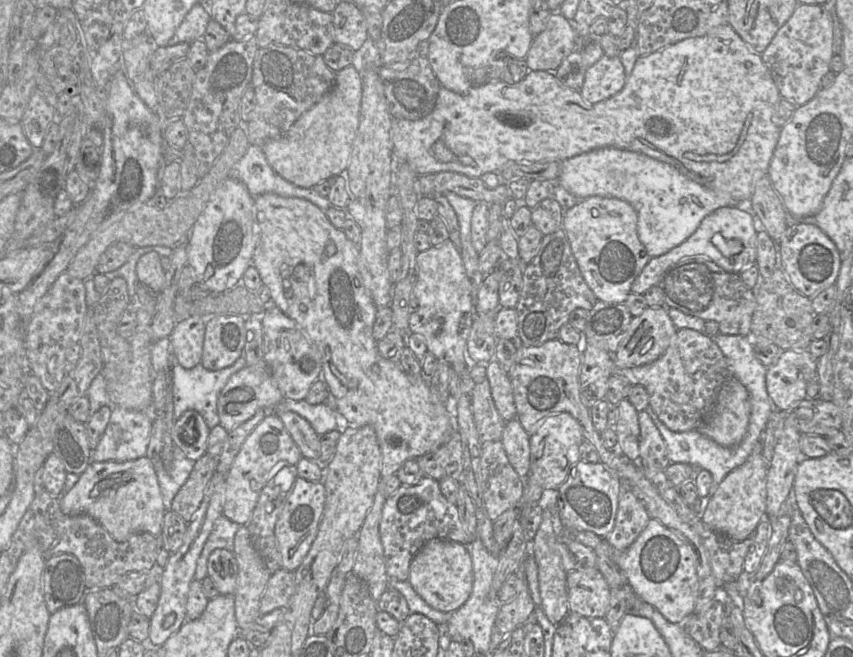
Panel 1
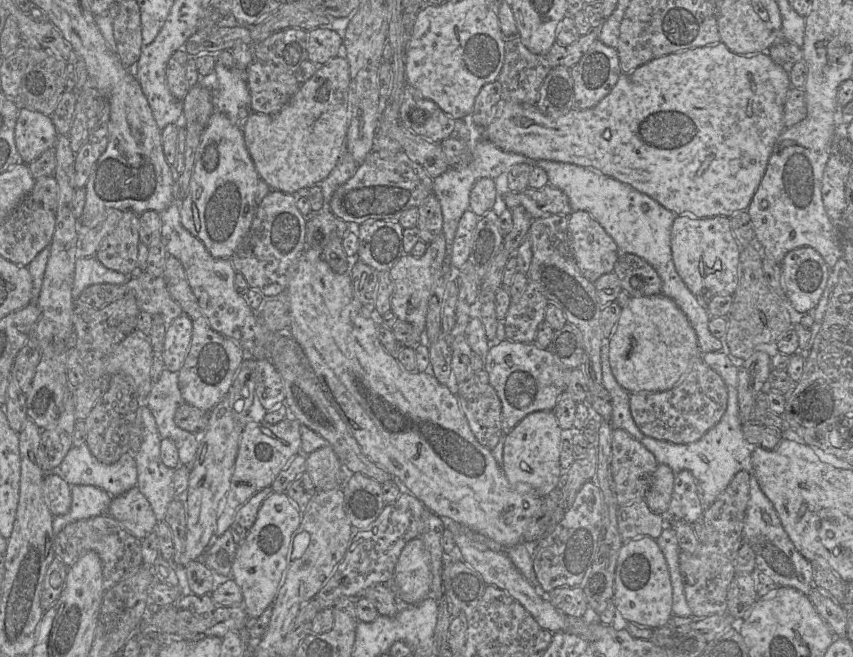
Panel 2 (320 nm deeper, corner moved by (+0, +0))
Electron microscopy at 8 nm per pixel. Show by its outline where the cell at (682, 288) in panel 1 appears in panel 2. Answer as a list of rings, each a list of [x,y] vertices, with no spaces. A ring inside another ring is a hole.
[[[620,253],[613,271],[624,291],[631,297],[661,294],[662,280],[656,270],[644,259],[629,253]]]

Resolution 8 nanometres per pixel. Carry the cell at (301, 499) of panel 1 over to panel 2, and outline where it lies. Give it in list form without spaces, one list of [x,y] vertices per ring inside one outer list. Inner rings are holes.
[[[272,492],[262,502],[246,539],[238,545],[231,577],[241,588],[243,608],[250,620],[258,618],[276,598],[282,573],[287,567],[287,554],[292,551],[292,541],[301,517],[296,503],[285,492]]]

